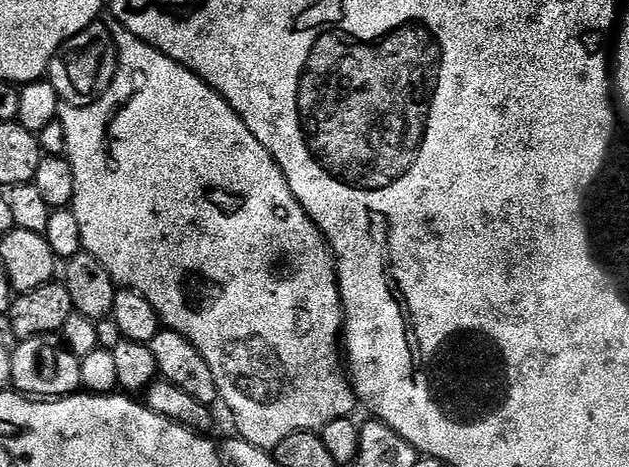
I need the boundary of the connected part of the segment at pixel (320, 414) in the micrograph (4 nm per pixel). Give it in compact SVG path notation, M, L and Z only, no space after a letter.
M112 19L109 27L115 39L115 51L119 54L119 65L109 90L105 90L103 97L89 106L78 108L60 103L57 117L64 127L65 155L69 166L73 166L73 198L69 207L77 214L77 222L81 225L83 251L97 258L97 262L109 270L116 285L141 293L170 331L189 338L189 342L201 350L201 358L205 358L205 362L209 362L209 370L213 370L219 400L227 403L228 410L235 415L235 428L239 431L236 433L253 446L274 450L277 442L281 442L281 438L289 438L289 434L301 430L322 430L337 418L351 416L355 404L357 408L357 397L341 359L341 333L345 328L343 299L339 293L333 253L319 233L319 227L309 218L301 202L297 202L293 190L289 190L289 182L285 182L281 166L277 166L269 150L253 138L249 126L241 122L233 106L229 106L217 90L152 44L137 38L137 34L129 31L120 20Z

